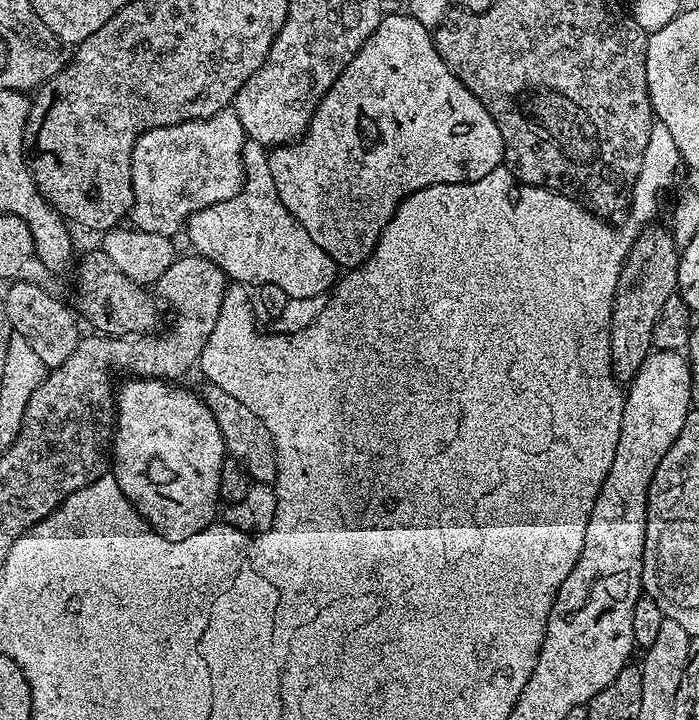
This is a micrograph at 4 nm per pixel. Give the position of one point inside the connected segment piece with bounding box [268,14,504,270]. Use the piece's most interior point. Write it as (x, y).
(397, 119)

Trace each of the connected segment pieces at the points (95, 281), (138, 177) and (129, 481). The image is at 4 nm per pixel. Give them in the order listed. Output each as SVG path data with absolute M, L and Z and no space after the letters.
M103 250L86 253L81 258L80 265L78 264L79 260L75 265L75 268L77 268L76 304L74 303L74 308L82 317L83 323L85 325L88 323L92 327L89 329L105 336L138 336L151 333L155 329L152 327L156 324L157 301L154 299L153 293L145 285L135 284L133 280L126 278L126 274L122 274L122 270L118 270L118 266L114 266L114 262L110 262L110 258L106 258Z
M226 107L218 114L201 120L187 120L174 126L162 126L143 132L134 146L132 155L132 189L134 202L130 213L131 227L175 237L175 232L187 225L188 219L198 210L226 202L237 196L244 185L244 159L242 146L246 137L238 114Z
M128 378L115 393L116 414L110 445L110 472L122 494L140 517L167 540L185 540L206 530L217 519L220 498L220 471L226 459L222 434L214 414L195 391L176 388L175 383L151 378Z

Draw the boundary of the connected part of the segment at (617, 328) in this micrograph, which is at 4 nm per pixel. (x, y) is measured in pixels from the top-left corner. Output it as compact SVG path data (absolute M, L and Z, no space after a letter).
M648 228L636 241L631 241L628 255L624 257L620 269L618 286L614 294L614 306L612 307L612 321L608 327L608 367L617 385L626 386L638 372L649 352L653 351L651 331L654 330L654 322L662 313L662 306L666 298L670 298L678 292L676 279L678 278L678 245L675 235L664 228Z

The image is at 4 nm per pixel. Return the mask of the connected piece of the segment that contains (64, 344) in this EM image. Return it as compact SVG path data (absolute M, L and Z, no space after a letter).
M19 280L12 282L17 284L10 285L8 293L2 296L12 331L15 335L26 338L26 342L30 342L30 347L33 348L34 354L38 354L45 369L62 366L62 362L66 362L66 358L74 354L78 342L82 339L77 313L69 305L68 309L58 297L51 296L42 285L35 284L32 280Z

